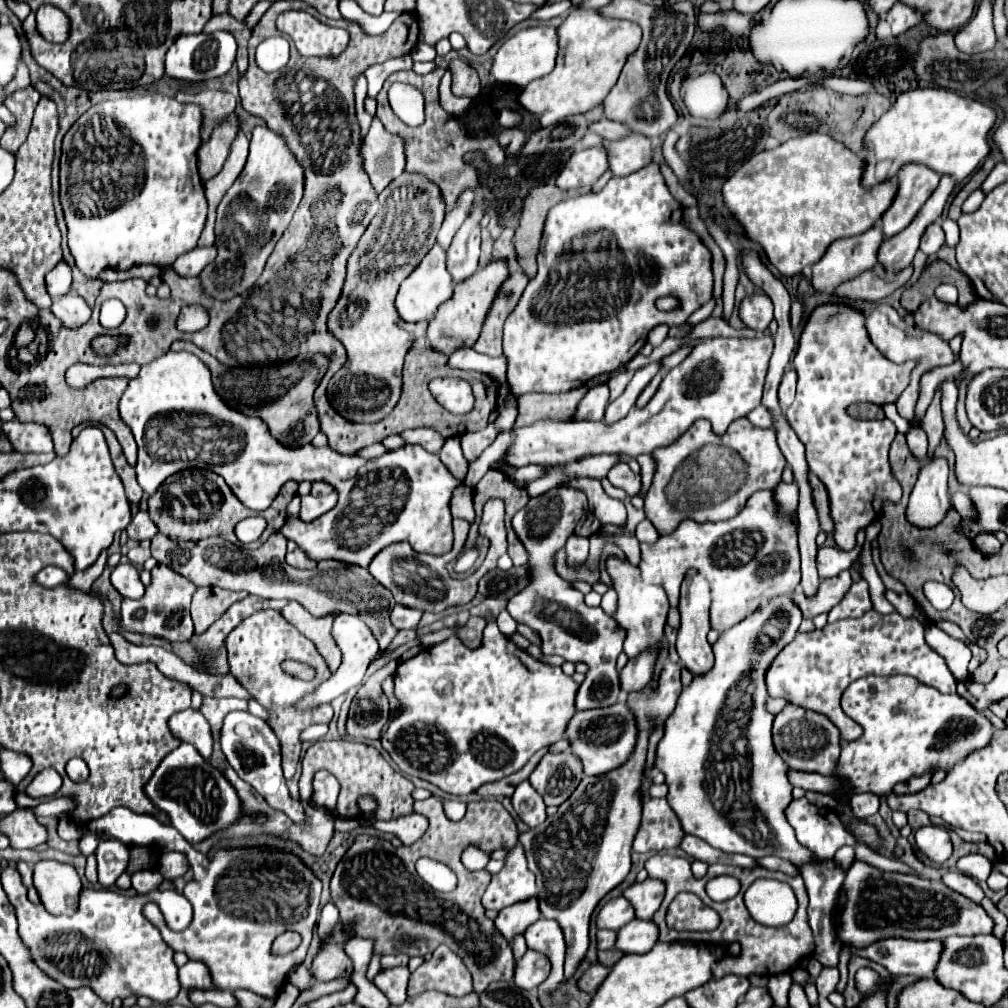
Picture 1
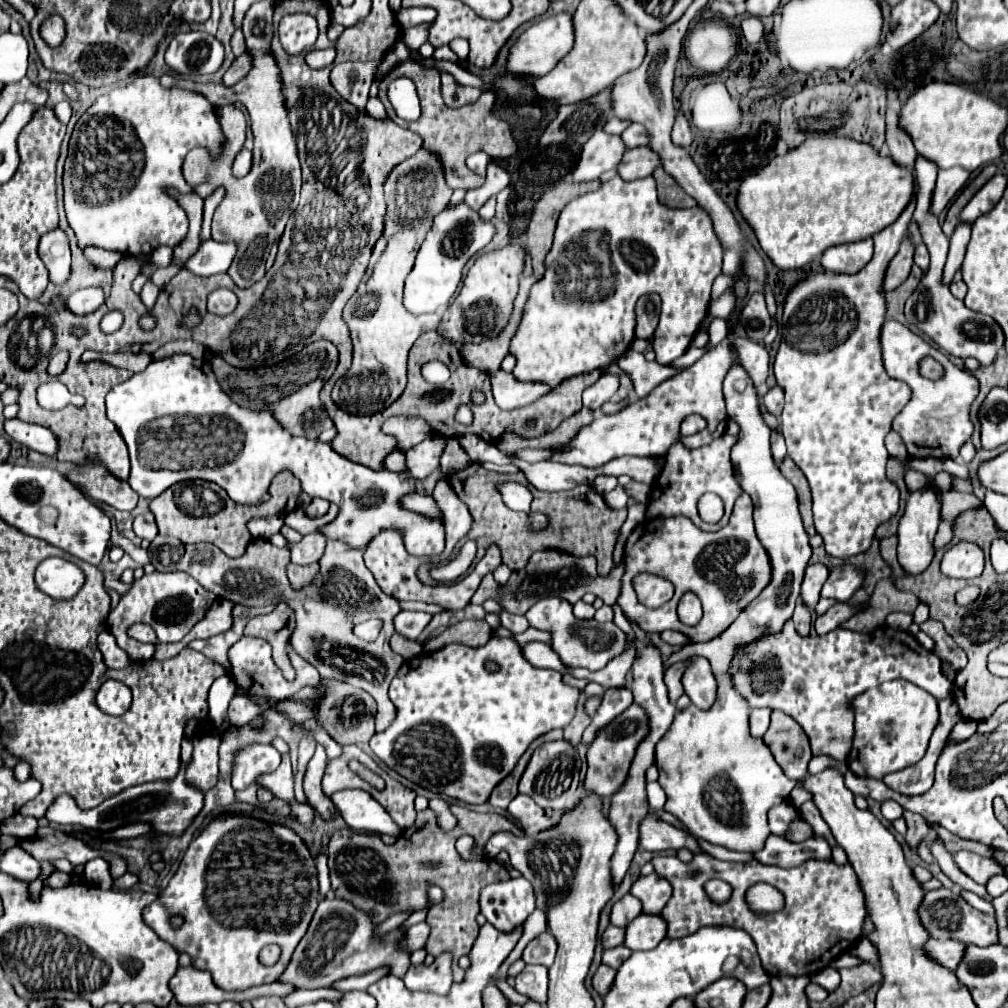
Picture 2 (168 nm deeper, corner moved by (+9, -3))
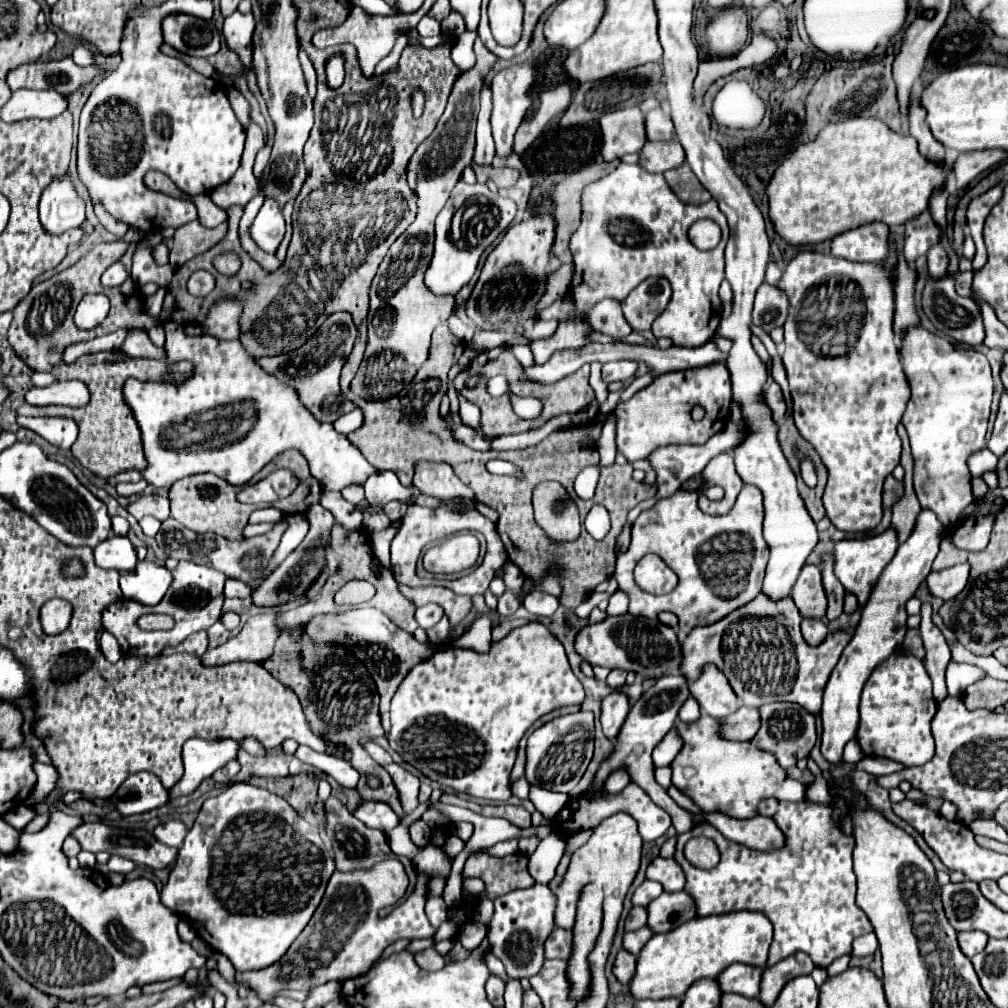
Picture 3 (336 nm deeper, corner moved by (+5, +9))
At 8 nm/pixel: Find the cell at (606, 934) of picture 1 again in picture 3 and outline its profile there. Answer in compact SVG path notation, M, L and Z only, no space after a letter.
M633 907L625 921L625 931L635 931L647 925L647 907Z

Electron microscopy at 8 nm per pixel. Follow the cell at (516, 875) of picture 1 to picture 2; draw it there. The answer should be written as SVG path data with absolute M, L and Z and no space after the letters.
M517 877L483 887L479 905L481 915L485 915L491 925L501 931L509 931L511 927L523 923L535 909L535 895L531 891L531 883Z

